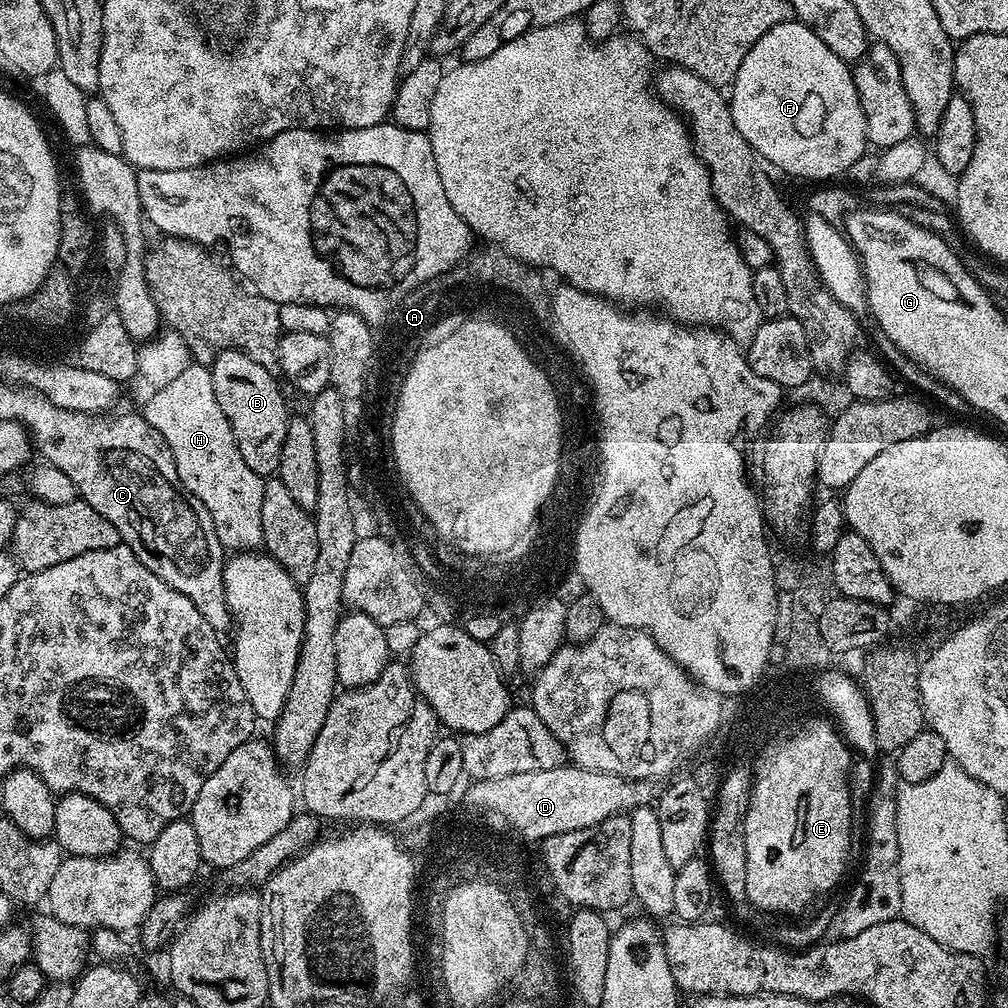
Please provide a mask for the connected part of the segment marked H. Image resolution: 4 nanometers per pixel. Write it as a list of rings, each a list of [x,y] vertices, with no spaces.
[[[192,362],[184,371],[177,376],[176,379],[166,384],[166,386],[153,391],[152,395],[145,408],[142,409],[142,415],[146,423],[148,423],[153,430],[160,433],[164,439],[164,447],[170,450],[172,455],[170,464],[171,467],[176,467],[174,471],[175,479],[178,481],[179,487],[183,489],[187,495],[192,499],[202,502],[202,506],[206,506],[206,510],[212,519],[212,530],[216,533],[220,543],[228,550],[256,550],[264,543],[262,538],[262,490],[264,489],[264,480],[258,474],[254,474],[254,470],[250,470],[250,466],[246,466],[246,462],[242,458],[242,454],[238,454],[238,442],[234,442],[234,430],[230,430],[230,422],[226,422],[226,414],[222,414],[222,406],[218,405],[218,400],[214,395],[213,376],[211,369],[207,365],[197,364]]]

